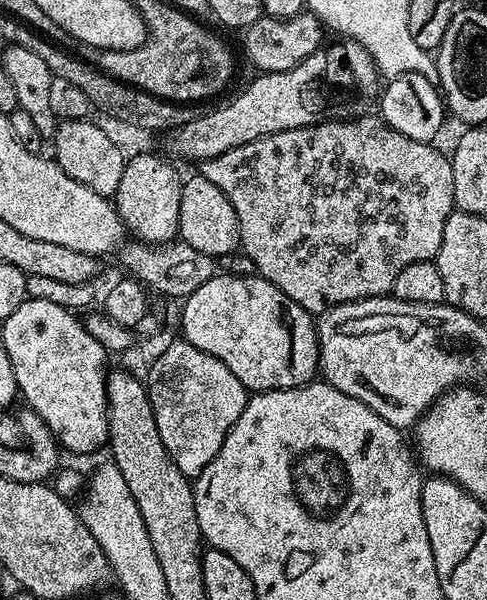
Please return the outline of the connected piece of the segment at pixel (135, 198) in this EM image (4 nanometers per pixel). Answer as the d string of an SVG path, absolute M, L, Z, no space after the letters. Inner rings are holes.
M134 155L126 159L126 168L120 177L120 185L112 196L112 202L135 240L159 245L179 238L183 182L184 175L158 155Z

